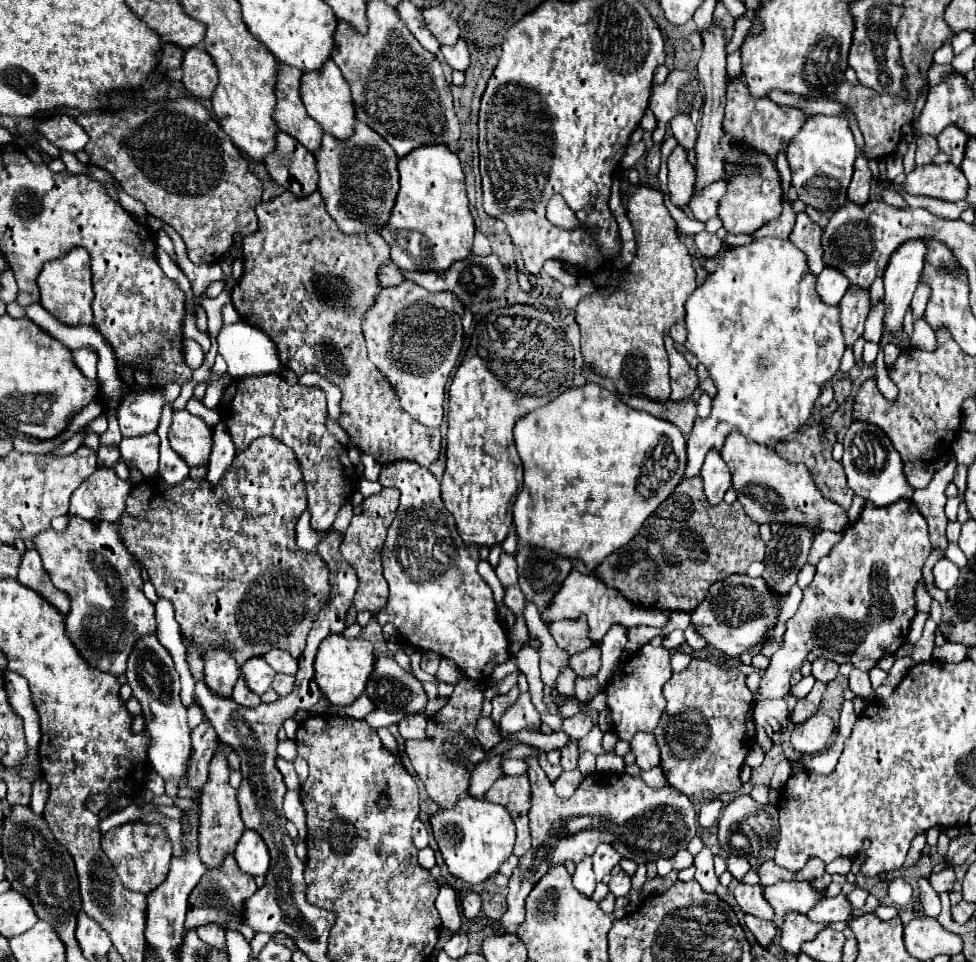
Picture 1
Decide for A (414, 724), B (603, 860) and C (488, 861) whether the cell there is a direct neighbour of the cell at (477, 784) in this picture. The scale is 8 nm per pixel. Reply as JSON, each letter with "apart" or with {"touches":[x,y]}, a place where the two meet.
{"A":"apart","B":"apart","C":{"touches":[474,797]}}

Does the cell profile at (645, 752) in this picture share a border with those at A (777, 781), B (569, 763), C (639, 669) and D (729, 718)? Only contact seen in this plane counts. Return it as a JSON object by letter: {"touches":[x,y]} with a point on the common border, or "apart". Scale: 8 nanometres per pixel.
{"A":"apart","B":"apart","C":{"touches":[640,731]},"D":{"touches":[657,748]}}

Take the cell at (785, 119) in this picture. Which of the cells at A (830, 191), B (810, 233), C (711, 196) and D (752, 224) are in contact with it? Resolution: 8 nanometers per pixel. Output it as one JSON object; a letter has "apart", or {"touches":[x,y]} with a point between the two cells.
{"A":{"touches":[796,134]},"B":"apart","C":"apart","D":{"touches":[755,148]}}

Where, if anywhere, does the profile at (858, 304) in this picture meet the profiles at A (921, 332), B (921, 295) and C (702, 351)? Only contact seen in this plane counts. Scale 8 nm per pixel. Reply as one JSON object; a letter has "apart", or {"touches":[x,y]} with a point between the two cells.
{"A":"apart","B":"apart","C":{"touches":[840,327]}}

